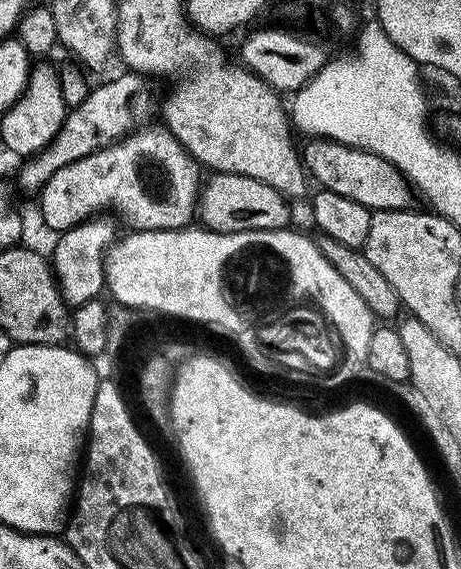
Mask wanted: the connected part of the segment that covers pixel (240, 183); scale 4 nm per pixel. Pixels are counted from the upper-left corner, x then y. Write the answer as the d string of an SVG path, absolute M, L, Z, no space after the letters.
M214 173L209 176L211 179L205 180L204 186L200 191L200 219L202 215L201 226L208 231L219 231L220 233L240 233L241 231L281 231L289 228L290 223L290 206L291 200L287 196L281 195L276 189L272 189L272 185L264 185L264 181L256 181L256 177L244 177L243 175L224 175L221 173Z

